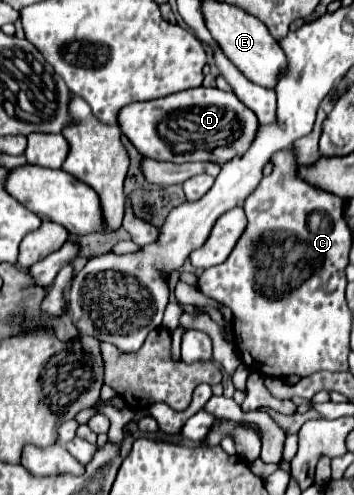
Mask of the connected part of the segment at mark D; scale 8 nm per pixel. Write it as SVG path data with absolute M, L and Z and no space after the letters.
M203 85L171 93L167 97L131 103L121 109L119 125L121 133L129 137L143 157L171 163L211 161L223 165L243 155L259 131L255 113L233 93Z

